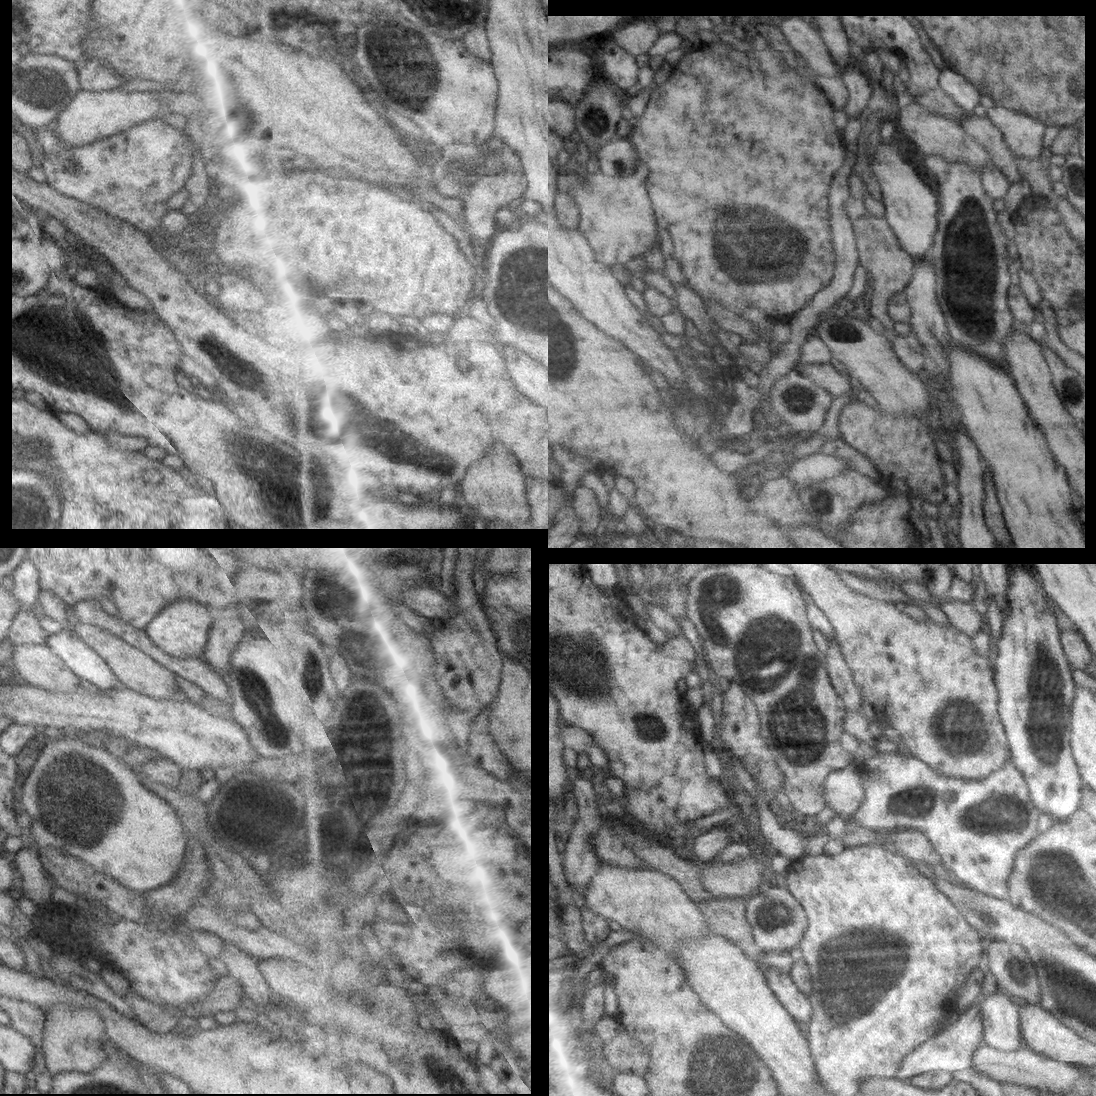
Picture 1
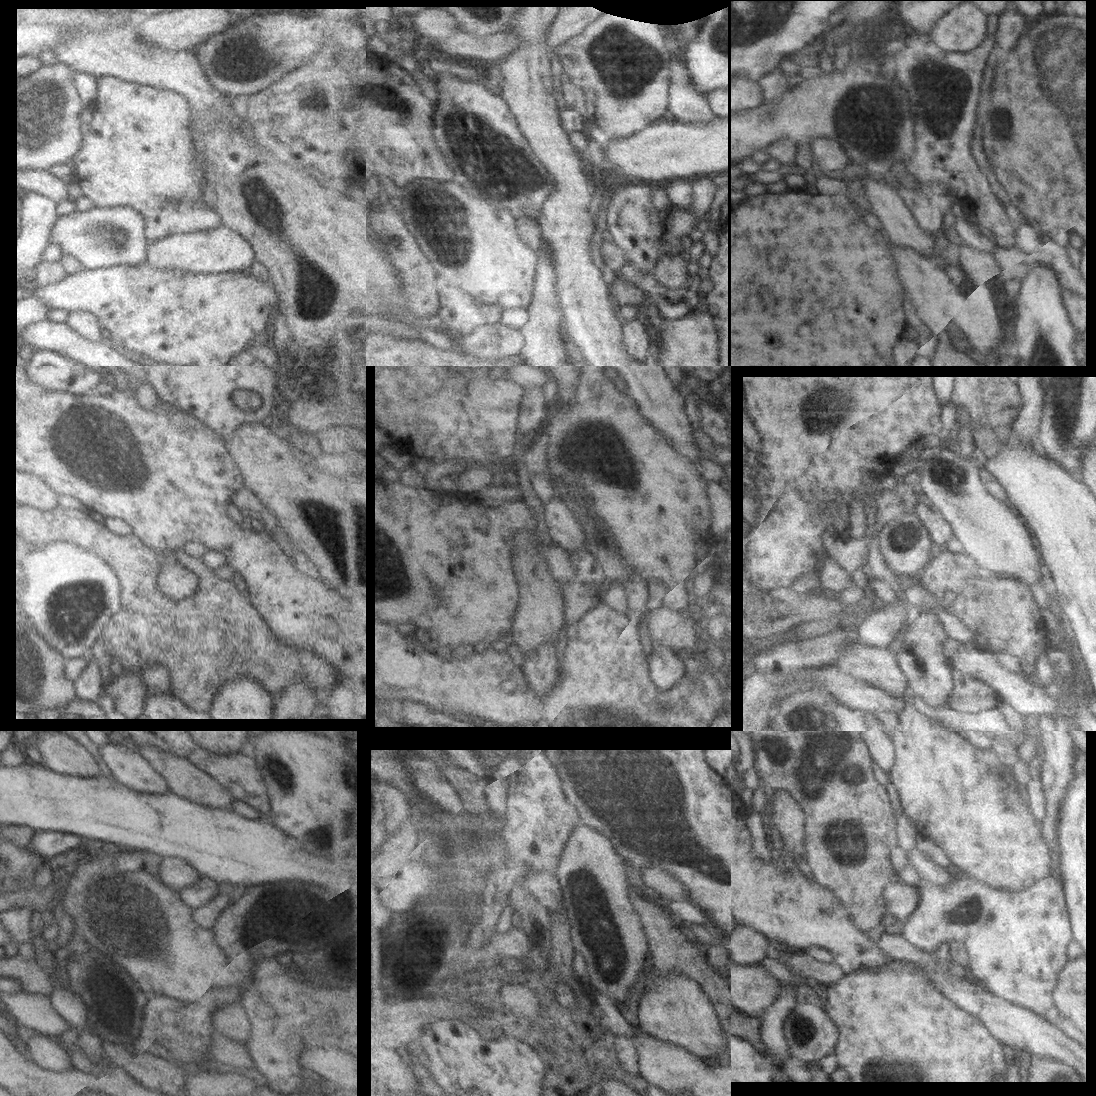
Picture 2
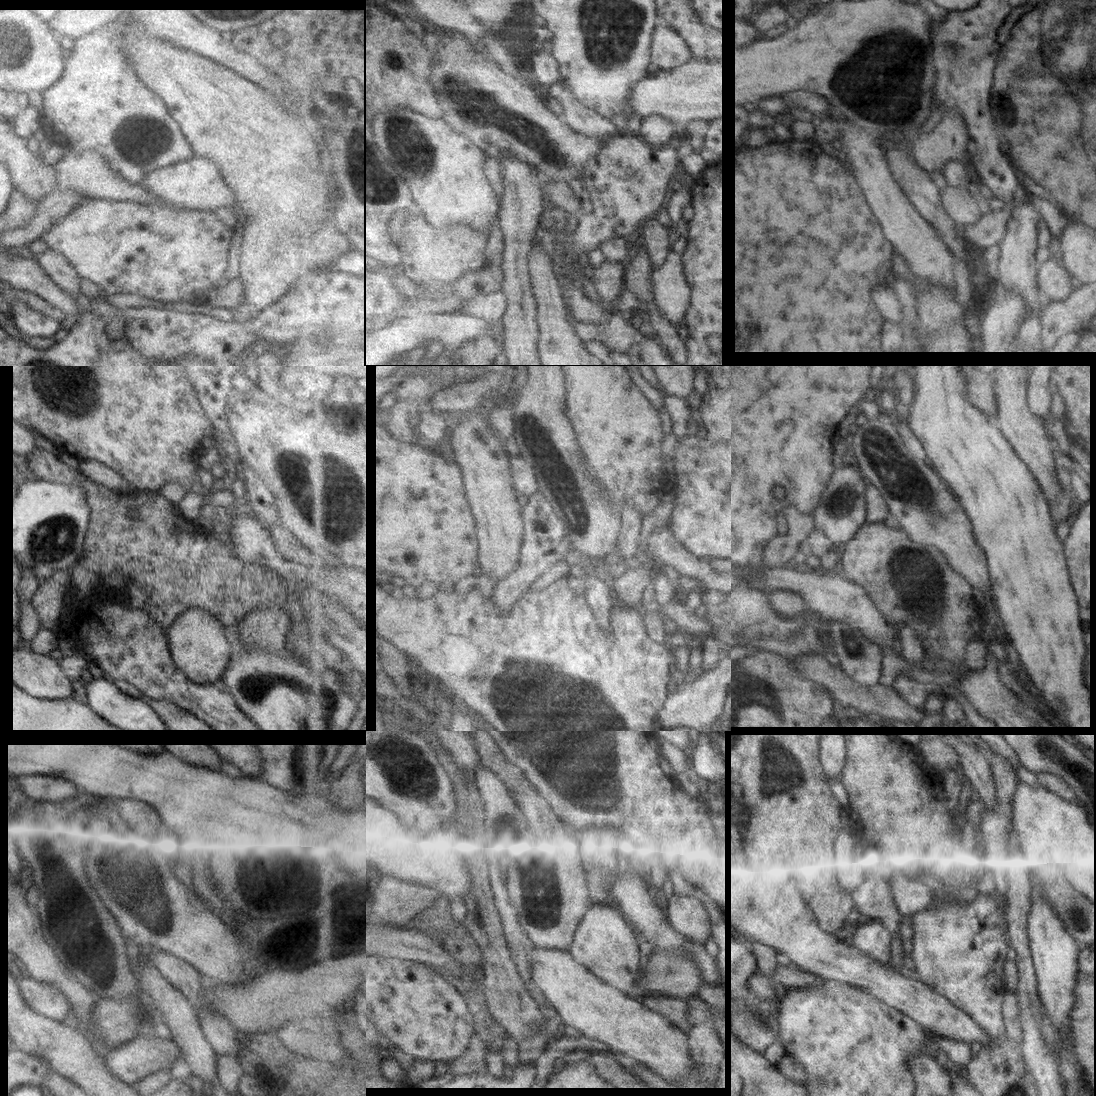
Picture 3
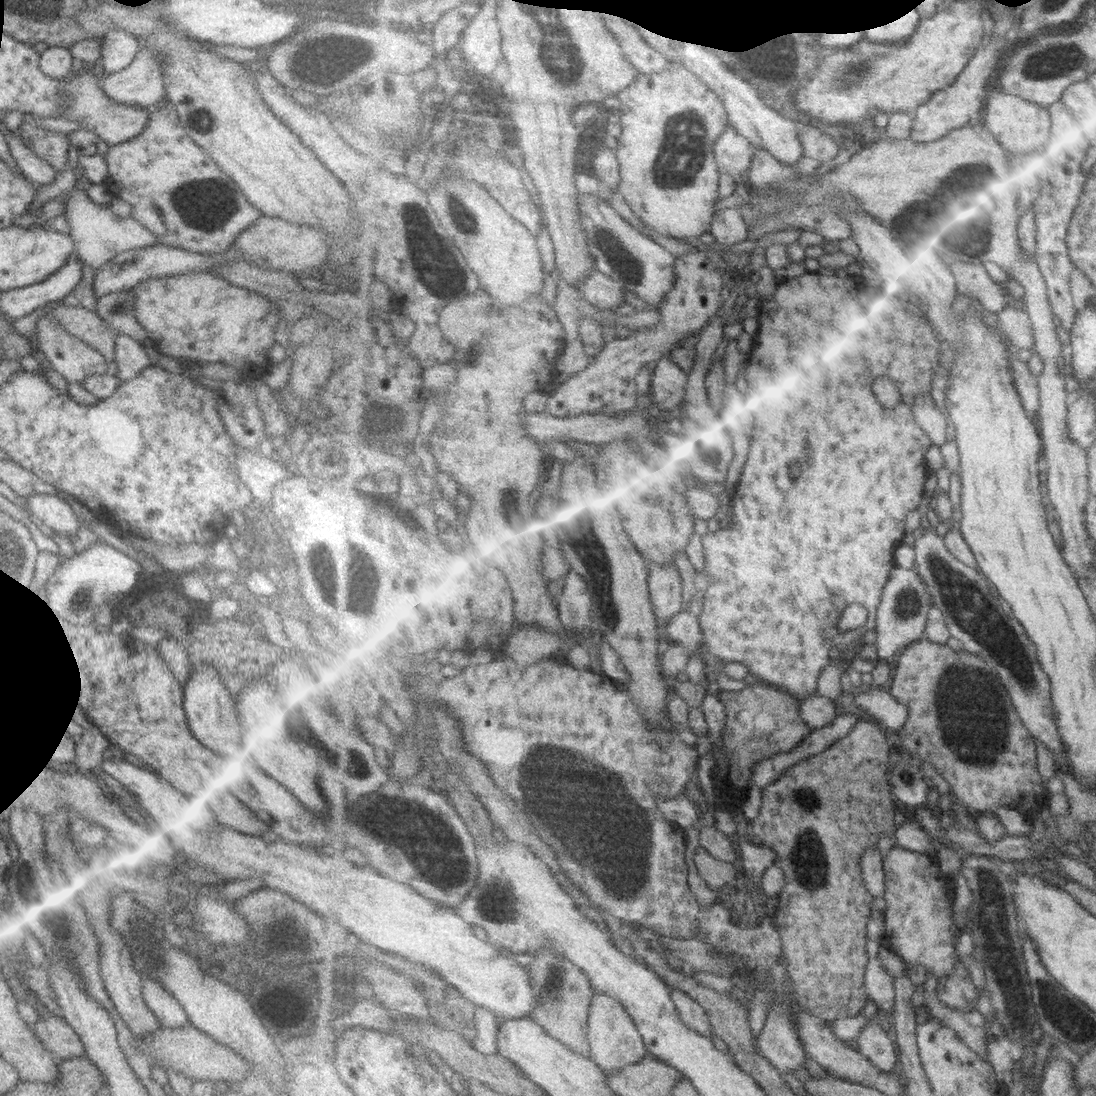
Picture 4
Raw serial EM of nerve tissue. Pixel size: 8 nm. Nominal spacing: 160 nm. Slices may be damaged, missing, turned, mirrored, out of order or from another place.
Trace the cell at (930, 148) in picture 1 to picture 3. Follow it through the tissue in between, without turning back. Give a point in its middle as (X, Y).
(958, 203)

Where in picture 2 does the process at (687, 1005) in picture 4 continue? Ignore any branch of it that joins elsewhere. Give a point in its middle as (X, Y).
(747, 945)

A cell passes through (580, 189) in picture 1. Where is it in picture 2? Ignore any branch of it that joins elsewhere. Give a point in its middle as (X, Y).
(691, 356)

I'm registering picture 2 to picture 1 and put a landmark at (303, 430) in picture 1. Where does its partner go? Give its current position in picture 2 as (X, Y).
(352, 566)

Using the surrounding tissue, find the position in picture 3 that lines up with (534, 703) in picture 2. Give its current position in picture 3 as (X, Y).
(497, 657)

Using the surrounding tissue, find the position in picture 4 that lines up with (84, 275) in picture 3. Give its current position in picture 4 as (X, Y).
(138, 335)

